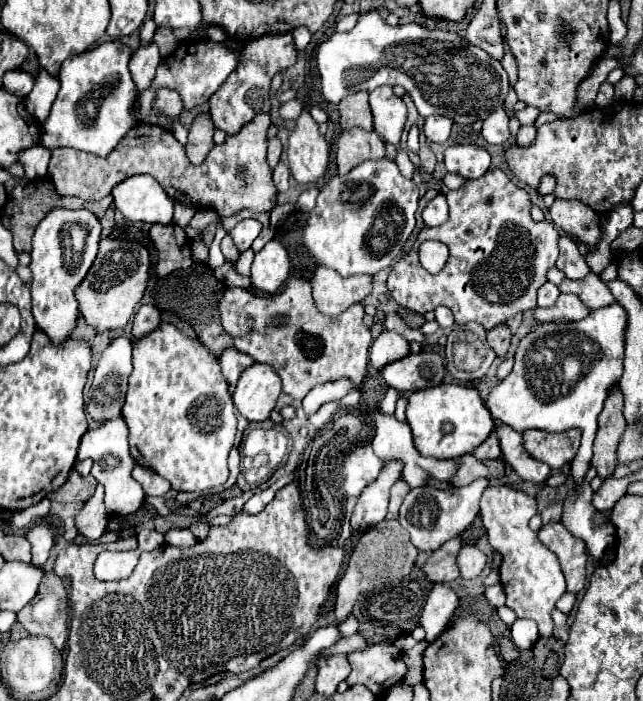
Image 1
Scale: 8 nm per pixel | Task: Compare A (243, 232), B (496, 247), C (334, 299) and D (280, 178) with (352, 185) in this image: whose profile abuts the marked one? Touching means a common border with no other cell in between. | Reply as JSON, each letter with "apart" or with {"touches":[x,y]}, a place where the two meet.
{"A":"apart","B":{"touches":[397,260]},"C":{"touches":[341,274]},"D":"apart"}

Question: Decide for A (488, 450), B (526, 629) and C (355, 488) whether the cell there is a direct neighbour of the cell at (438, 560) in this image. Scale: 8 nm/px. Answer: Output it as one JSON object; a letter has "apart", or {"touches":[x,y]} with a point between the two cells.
{"A":"apart","B":"apart","C":"apart"}

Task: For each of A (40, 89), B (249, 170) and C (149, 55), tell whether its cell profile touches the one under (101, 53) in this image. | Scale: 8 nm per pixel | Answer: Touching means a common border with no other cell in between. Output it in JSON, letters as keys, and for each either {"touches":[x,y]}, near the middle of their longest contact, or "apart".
{"A":{"touches":[54,100]},"B":{"touches":[95,154]},"C":{"touches":[131,75]}}

